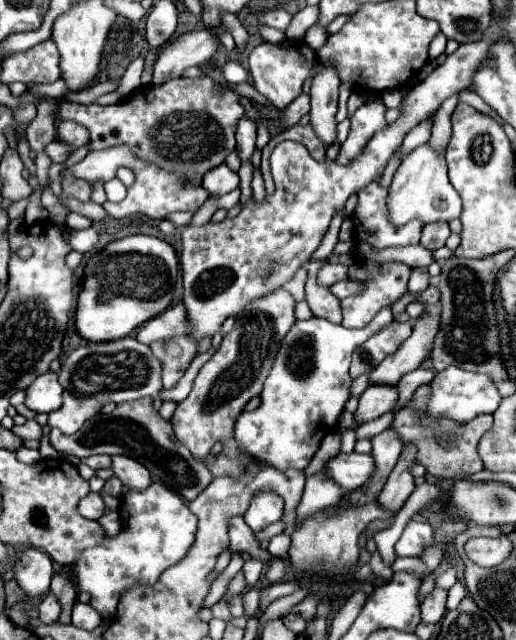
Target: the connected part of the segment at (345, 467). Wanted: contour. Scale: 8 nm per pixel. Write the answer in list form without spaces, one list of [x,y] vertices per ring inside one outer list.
[[[337,454],[325,462],[325,474],[329,480],[337,482],[345,490],[355,490],[367,482],[373,472],[373,458],[371,454]]]

